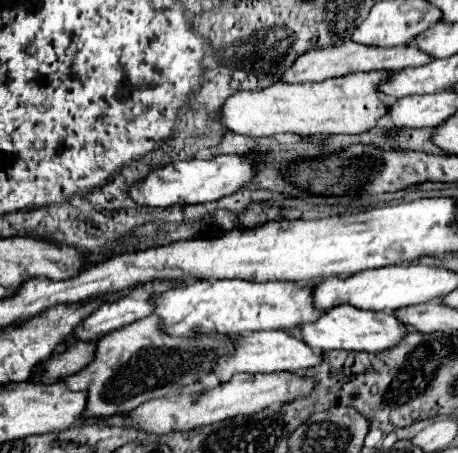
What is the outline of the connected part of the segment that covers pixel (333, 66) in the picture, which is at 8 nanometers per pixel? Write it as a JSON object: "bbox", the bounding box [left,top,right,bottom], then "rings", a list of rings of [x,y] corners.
{"bbox":[285,42,433,82],"rings":[[[345,42],[341,46],[333,46],[333,48],[317,48],[313,52],[307,52],[305,56],[299,56],[297,62],[293,64],[293,68],[289,68],[289,72],[285,72],[285,82],[323,82],[329,78],[337,78],[337,76],[347,76],[353,72],[371,72],[371,70],[403,70],[403,68],[413,68],[413,66],[423,66],[429,64],[433,60],[433,56],[421,52],[415,44],[409,46],[395,46],[395,48],[375,48],[375,46],[365,46],[365,44],[357,44],[357,42]]]}

